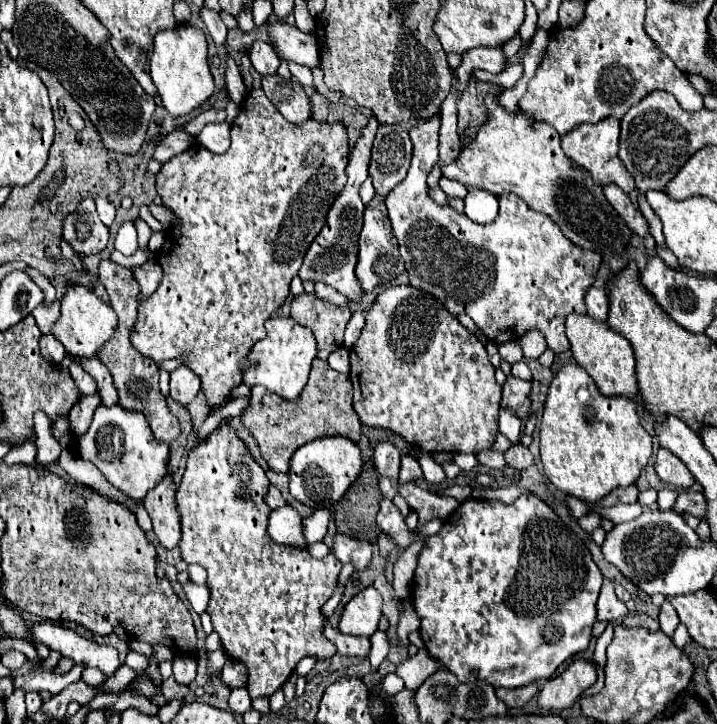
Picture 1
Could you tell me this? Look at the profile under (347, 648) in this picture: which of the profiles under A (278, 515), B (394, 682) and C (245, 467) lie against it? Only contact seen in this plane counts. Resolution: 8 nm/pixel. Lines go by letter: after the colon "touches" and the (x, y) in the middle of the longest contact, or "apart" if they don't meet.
A: apart
B: apart
C: touches (329, 638)

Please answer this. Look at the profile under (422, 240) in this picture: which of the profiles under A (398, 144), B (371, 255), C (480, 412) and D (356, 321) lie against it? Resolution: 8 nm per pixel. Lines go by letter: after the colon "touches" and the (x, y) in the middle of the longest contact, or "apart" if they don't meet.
A: touches (409, 164)
B: touches (397, 241)
C: touches (435, 297)
D: apart

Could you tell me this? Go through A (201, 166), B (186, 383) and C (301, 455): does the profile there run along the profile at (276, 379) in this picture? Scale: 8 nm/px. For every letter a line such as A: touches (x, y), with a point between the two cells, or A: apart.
A: touches (253, 346)
B: apart
C: apart

